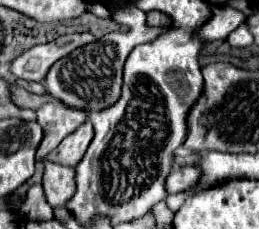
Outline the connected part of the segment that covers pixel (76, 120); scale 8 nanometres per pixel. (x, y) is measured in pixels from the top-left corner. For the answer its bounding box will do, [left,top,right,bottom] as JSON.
[36,99,88,161]

